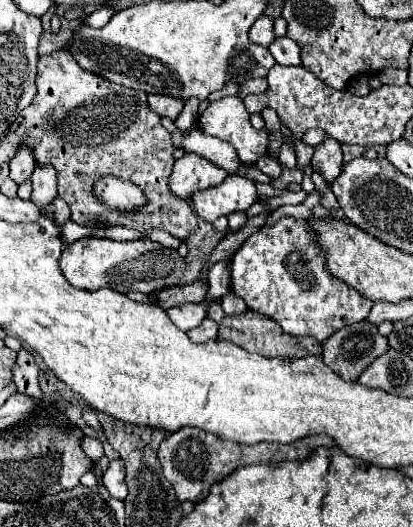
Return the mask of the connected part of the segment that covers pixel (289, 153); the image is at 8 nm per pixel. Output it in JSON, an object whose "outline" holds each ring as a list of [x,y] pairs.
{"outline":[[[284,142],[282,148],[280,148],[278,160],[282,162],[282,166],[286,166],[286,168],[290,168],[290,170],[296,170],[296,168],[298,168],[295,150],[290,144],[286,144],[286,142]]]}

